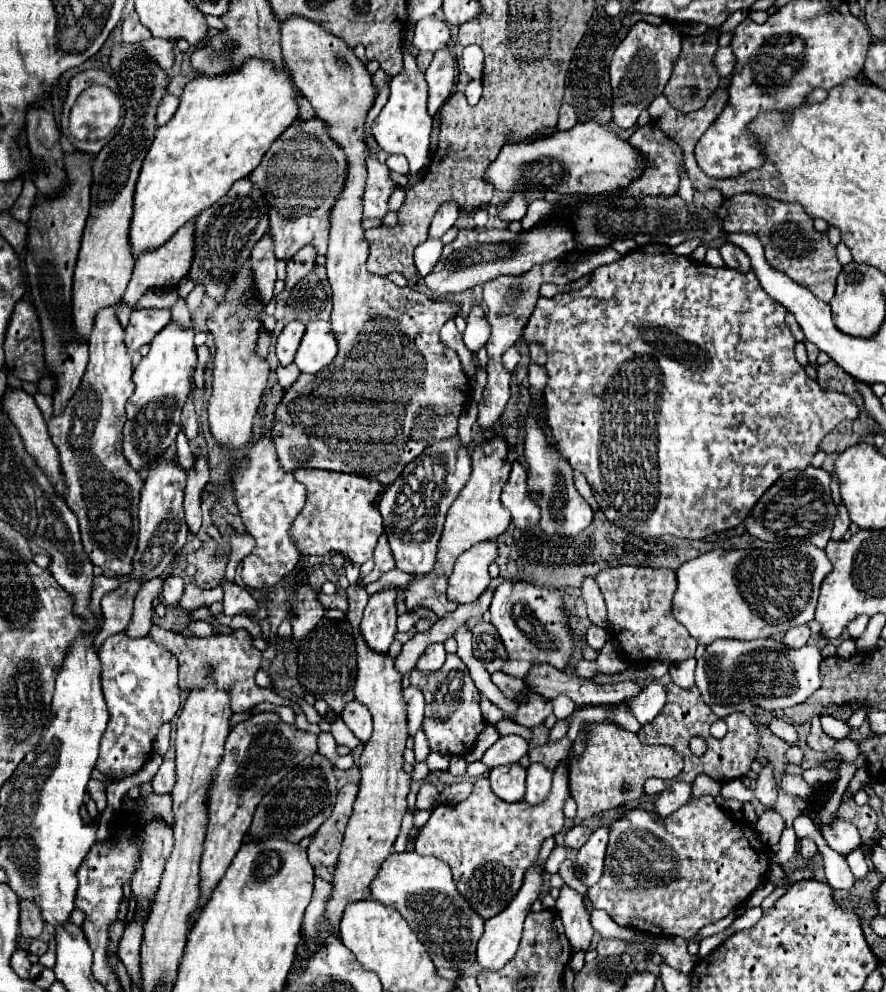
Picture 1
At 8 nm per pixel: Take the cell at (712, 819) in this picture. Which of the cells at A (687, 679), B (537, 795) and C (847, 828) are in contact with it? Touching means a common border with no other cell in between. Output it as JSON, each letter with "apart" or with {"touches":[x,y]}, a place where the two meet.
{"A":"apart","B":"apart","C":"apart"}

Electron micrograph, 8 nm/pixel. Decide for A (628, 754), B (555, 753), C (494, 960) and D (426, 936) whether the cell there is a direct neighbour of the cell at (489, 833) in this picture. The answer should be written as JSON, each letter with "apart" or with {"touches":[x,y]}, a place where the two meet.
{"A":{"touches":[568,780]},"B":{"touches":[558,763]},"C":{"touches":[522,881]},"D":{"touches":[454,882]}}

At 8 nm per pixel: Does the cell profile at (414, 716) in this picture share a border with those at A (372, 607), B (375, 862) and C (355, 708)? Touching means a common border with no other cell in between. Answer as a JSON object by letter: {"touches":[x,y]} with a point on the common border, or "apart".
{"A":"apart","B":{"touches":[406,712]},"C":"apart"}

